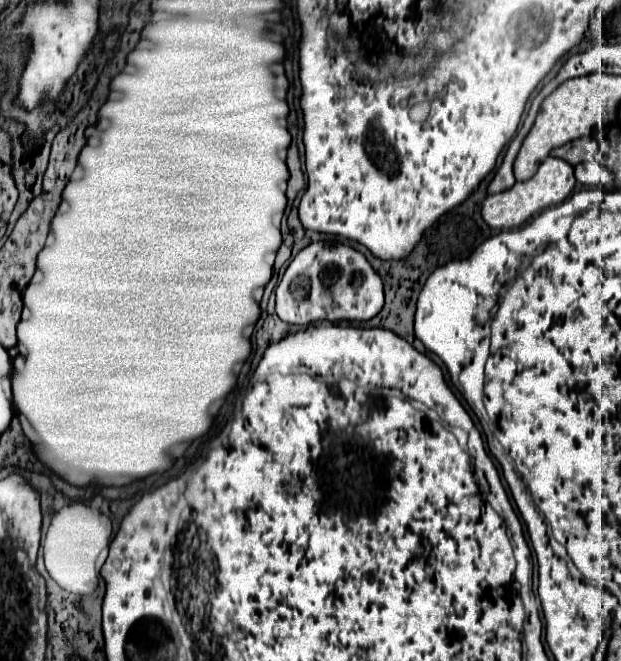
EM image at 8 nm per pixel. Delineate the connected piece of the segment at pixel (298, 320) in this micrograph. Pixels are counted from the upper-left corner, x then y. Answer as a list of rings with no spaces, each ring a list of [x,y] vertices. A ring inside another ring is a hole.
[[[312,242],[296,254],[276,288],[276,314],[286,324],[310,326],[318,320],[366,322],[384,308],[380,276],[358,250],[340,242]]]

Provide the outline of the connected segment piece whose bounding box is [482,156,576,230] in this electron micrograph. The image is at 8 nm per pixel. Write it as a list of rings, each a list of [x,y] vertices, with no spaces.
[[[548,156],[538,172],[526,180],[526,182],[516,182],[510,190],[500,192],[500,194],[490,194],[484,204],[482,204],[482,218],[486,220],[486,224],[490,224],[490,228],[500,228],[500,230],[510,230],[510,228],[520,228],[522,224],[526,224],[530,218],[538,216],[542,210],[560,204],[562,200],[566,200],[570,196],[570,192],[576,186],[576,178],[574,178],[574,168],[560,160],[560,158],[552,158]]]

